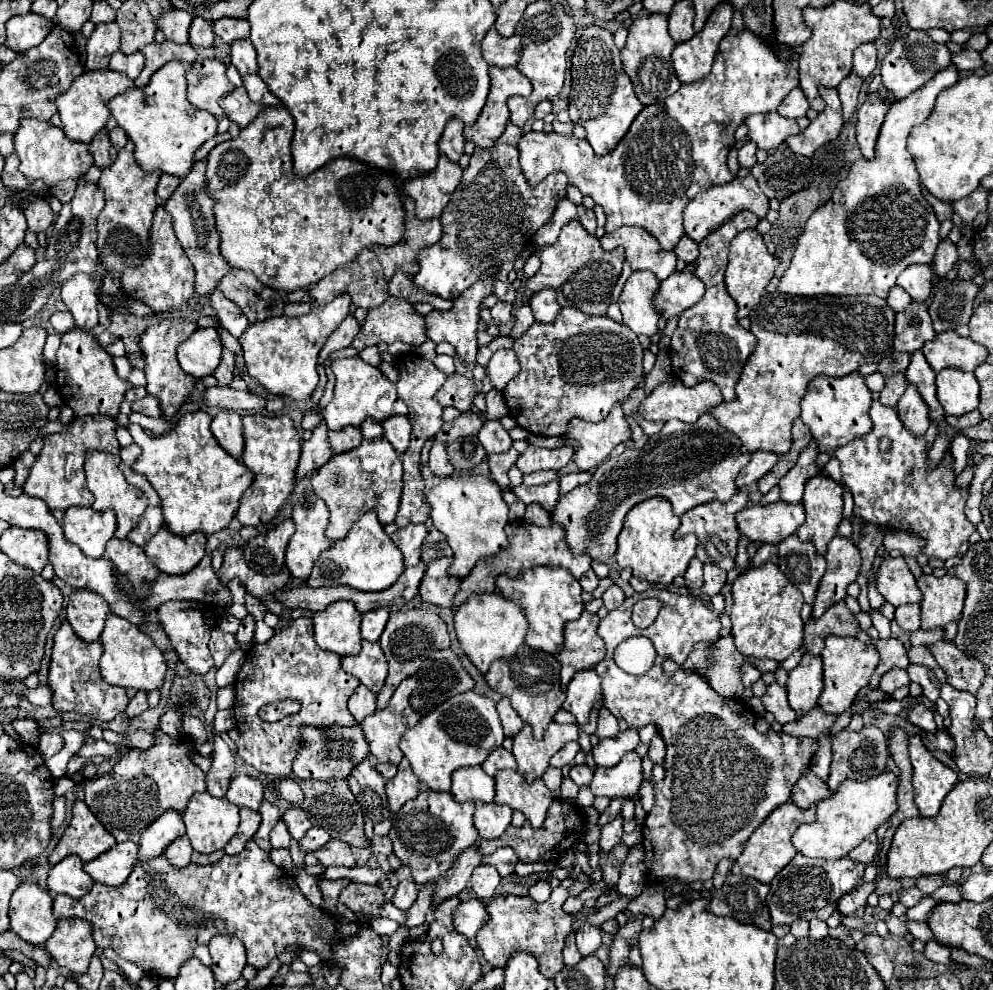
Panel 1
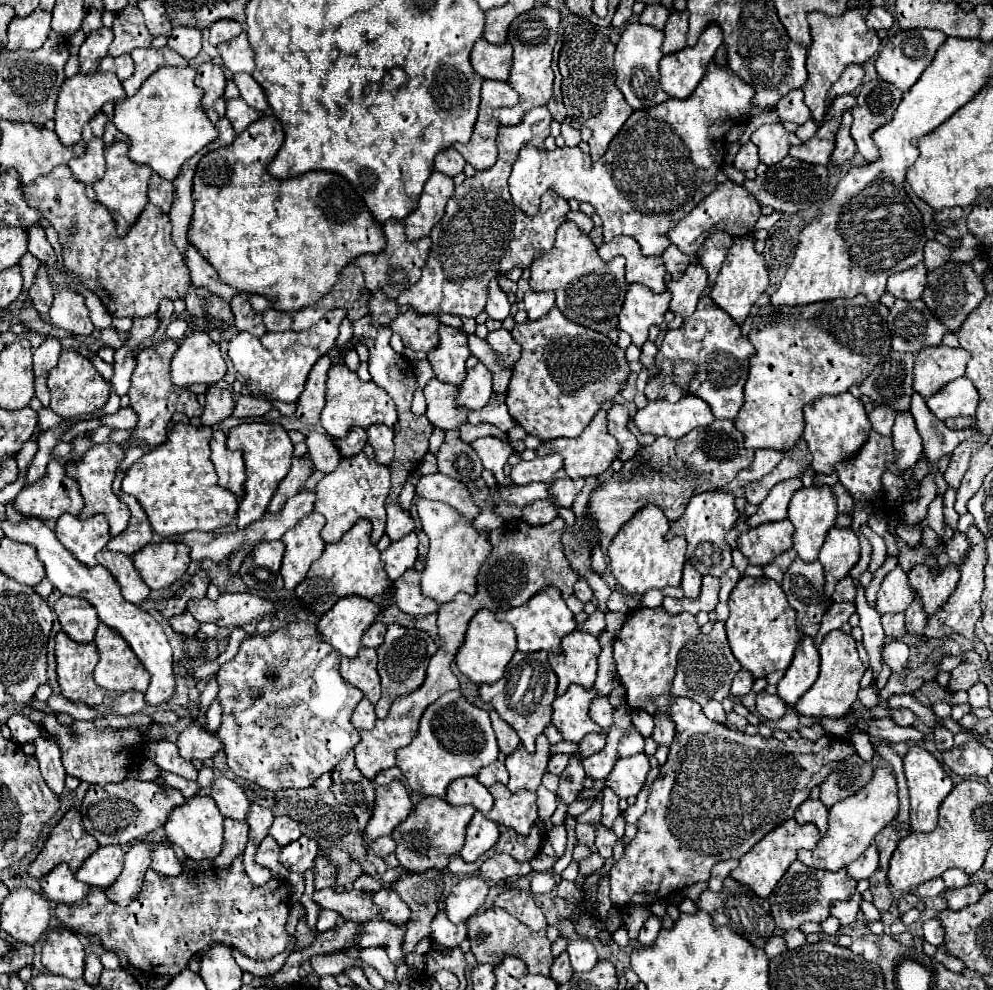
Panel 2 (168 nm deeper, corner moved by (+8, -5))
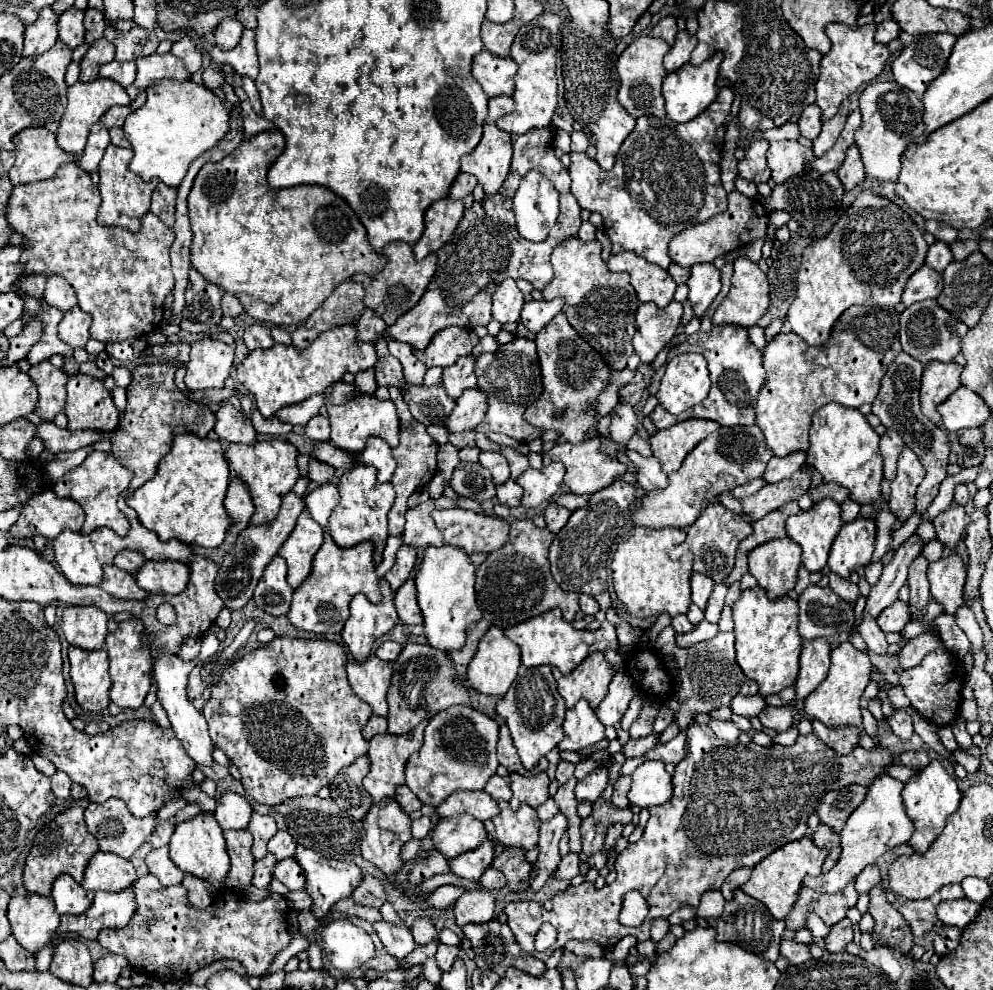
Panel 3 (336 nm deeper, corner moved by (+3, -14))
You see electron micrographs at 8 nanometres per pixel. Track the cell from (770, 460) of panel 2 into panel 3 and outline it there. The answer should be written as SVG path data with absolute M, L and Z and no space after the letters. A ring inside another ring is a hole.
M792 452L788 456L784 456L784 458L772 456L762 478L766 480L766 484L780 482L784 478L790 478L804 462L806 462L806 452Z

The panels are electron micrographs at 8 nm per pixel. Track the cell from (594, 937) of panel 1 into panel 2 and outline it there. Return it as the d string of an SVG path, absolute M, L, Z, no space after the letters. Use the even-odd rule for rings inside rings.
M575 939L569 943L567 947L567 953L571 957L571 967L579 973L583 971L591 971L599 957L597 957L597 951L595 951L595 945L589 941L589 939Z

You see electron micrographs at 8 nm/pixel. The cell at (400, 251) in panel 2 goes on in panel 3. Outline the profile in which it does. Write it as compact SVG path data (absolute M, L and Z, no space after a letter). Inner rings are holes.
M402 240L386 244L382 254L386 254L388 262L380 274L376 274L376 276L354 274L352 280L364 284L364 288L366 288L364 304L368 308L372 308L376 314L380 314L388 326L392 326L396 322L396 318L402 316L406 310L410 310L426 292L426 286L428 286L428 282L436 270L436 254L428 254L422 262L418 262L412 254L410 244L406 244Z

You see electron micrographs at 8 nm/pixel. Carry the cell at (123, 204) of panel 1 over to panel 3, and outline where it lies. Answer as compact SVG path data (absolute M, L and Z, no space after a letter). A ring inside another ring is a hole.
M110 144L106 148L106 154L100 162L98 174L100 174L100 196L102 196L102 204L98 208L98 222L106 224L106 226L120 226L128 232L136 232L142 224L144 214L150 210L151 196L158 184L156 178L144 182L140 176L136 176L134 172L130 172L128 162L132 160L132 150L126 148L118 148L114 144Z

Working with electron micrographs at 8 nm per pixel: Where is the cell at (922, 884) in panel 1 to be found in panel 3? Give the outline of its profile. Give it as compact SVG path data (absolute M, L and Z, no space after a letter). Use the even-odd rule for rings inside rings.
M950 884L950 886L944 886L940 892L940 900L954 900L954 898L964 898L964 892L960 888L960 884Z

